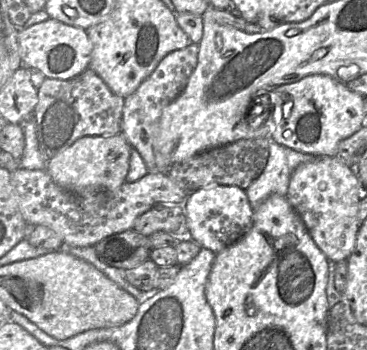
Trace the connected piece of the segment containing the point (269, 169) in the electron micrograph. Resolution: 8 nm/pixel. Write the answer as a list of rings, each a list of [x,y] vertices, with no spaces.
[[[269,139],[269,157],[263,172],[246,189],[252,208],[272,194],[286,196],[292,171],[288,167],[286,148]]]

